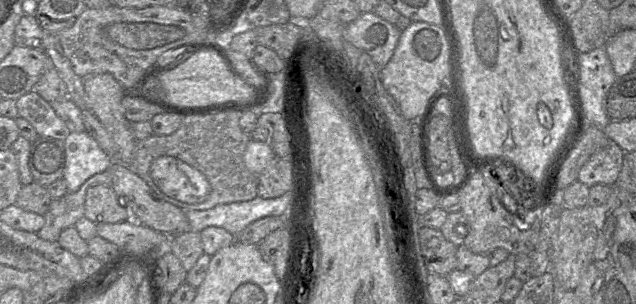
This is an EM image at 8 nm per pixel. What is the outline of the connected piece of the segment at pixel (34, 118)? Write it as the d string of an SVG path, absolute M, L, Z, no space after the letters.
M36 91L22 95L16 100L18 114L26 119L39 136L65 140L71 133L64 121L57 116L51 104Z

